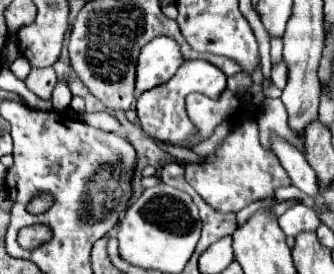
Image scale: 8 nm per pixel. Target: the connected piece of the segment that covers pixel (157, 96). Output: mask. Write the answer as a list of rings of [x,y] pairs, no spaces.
[[[193,59],[193,61],[185,61],[177,73],[159,87],[153,87],[151,91],[145,91],[139,95],[137,99],[137,115],[139,115],[139,123],[141,129],[145,131],[145,135],[153,137],[153,139],[161,139],[167,143],[179,143],[187,147],[187,137],[191,137],[193,133],[197,133],[195,125],[189,121],[187,111],[185,111],[185,97],[189,93],[203,93],[211,99],[217,99],[227,85],[227,77],[221,69],[217,69],[213,63],[203,61],[203,59]]]

